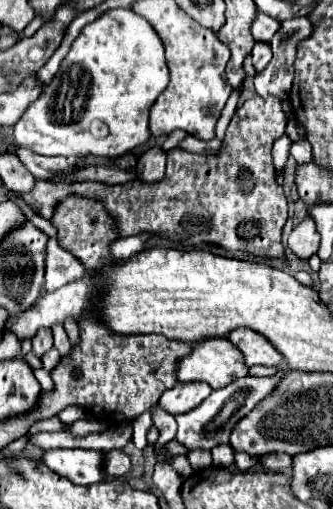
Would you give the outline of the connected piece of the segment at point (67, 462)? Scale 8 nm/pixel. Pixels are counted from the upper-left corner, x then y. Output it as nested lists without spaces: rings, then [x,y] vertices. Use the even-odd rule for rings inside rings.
[[[47,450],[41,460],[49,470],[81,486],[101,482],[105,476],[105,452],[101,450]]]

